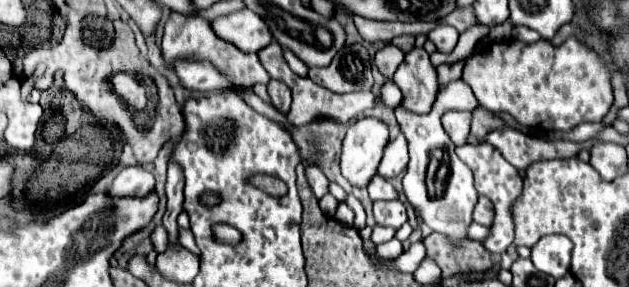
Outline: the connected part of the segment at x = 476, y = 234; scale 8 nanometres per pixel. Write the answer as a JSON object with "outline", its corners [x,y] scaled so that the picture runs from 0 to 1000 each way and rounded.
{"outline":[[[752,770],[744,791],[741,826],[765,843],[774,819],[777,819],[777,794]]]}

